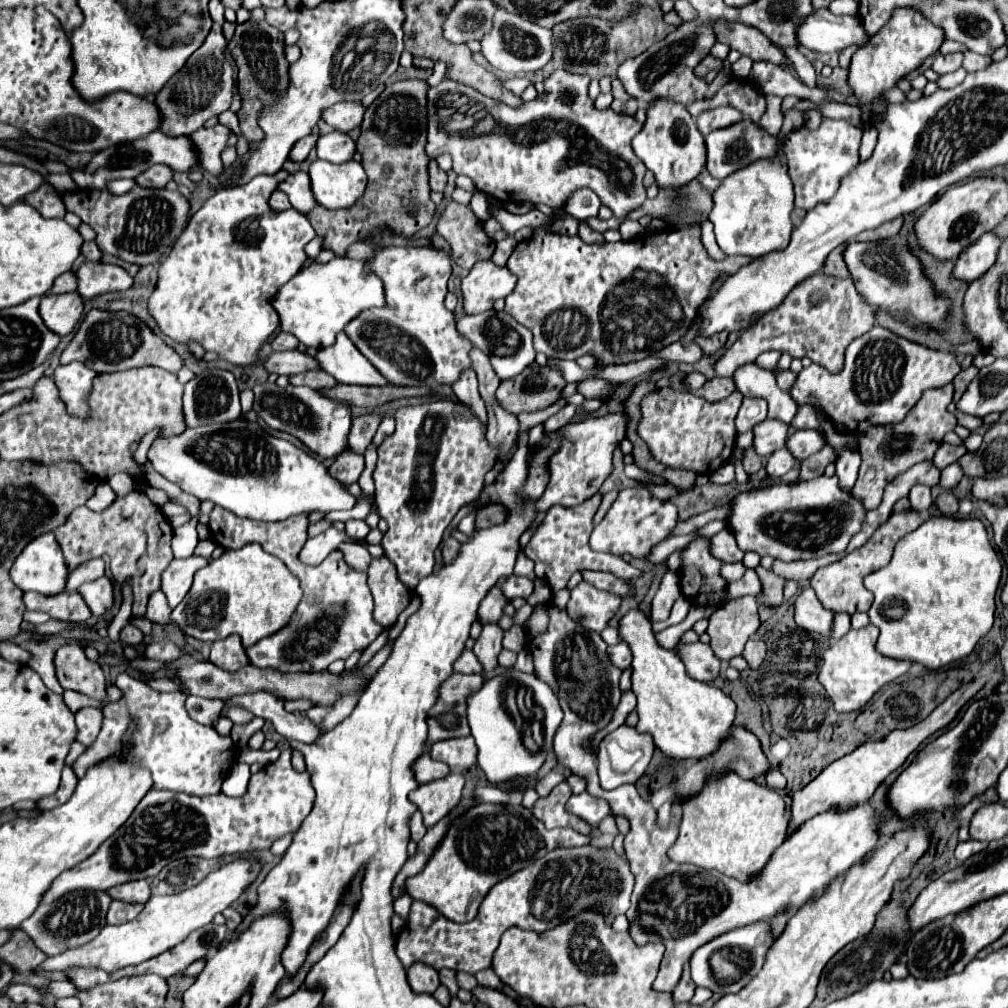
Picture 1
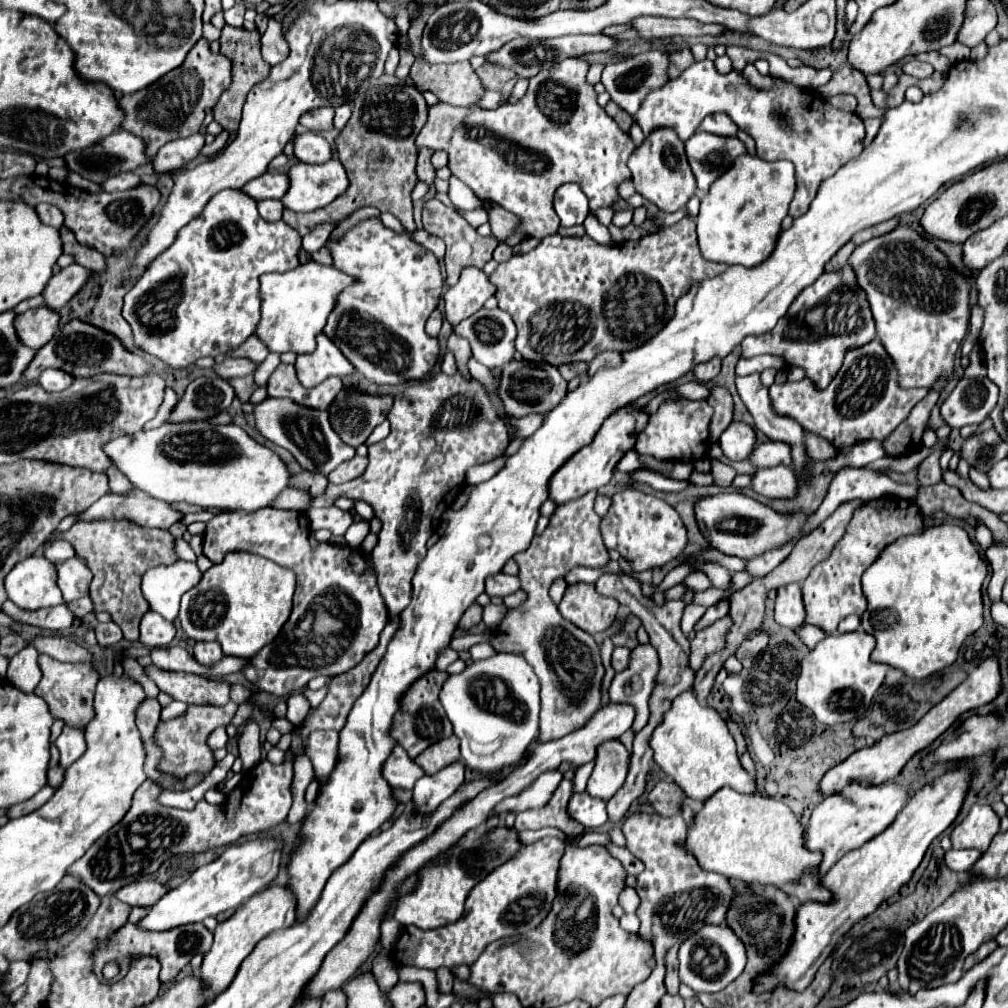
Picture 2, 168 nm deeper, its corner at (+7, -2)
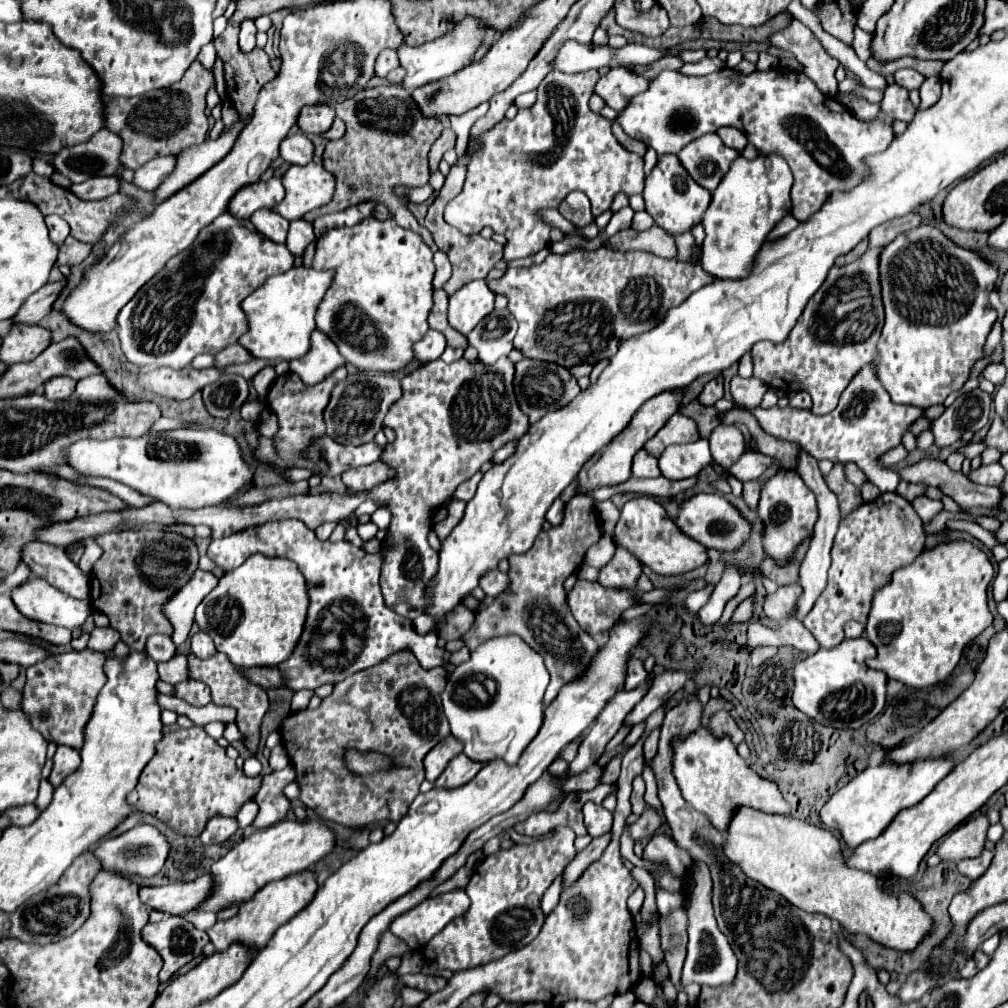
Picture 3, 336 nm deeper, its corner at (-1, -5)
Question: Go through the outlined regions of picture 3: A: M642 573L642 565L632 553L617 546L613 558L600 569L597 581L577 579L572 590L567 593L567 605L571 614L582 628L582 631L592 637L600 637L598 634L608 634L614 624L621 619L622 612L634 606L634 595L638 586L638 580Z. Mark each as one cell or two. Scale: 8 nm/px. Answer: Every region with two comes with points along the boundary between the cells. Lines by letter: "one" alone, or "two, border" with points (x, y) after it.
A: two, border (597, 580), (606, 587), (628, 588), (633, 591)

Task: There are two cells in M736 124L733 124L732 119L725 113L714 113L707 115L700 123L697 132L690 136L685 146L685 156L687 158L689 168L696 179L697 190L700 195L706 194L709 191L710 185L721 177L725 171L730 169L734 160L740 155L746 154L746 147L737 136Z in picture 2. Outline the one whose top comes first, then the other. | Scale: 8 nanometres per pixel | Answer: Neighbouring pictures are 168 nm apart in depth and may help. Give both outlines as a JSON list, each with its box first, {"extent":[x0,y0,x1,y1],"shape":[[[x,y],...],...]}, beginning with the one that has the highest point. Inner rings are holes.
[{"extent":[697,113,737,137],"shape":[[[714,113],[707,115],[700,123],[697,132],[711,133],[720,137],[735,137],[737,136],[736,124],[733,124],[732,119],[725,113]]]},{"extent":[684,132,747,195],"shape":[[[694,132],[684,146],[700,195],[706,194],[710,185],[730,169],[734,160],[747,152],[738,136],[720,137],[706,132]]]}]

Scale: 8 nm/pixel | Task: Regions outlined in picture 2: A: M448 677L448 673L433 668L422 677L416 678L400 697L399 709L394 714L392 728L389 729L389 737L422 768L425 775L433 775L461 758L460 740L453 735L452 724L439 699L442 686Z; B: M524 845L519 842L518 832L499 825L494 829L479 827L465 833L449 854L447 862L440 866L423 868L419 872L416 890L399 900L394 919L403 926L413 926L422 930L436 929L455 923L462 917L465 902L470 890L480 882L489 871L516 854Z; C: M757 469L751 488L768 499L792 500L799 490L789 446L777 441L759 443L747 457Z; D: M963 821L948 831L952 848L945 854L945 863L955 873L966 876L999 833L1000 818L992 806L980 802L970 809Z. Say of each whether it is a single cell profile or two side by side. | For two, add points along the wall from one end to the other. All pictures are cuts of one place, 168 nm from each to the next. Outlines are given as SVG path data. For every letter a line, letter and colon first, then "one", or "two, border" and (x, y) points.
A: two, border (452, 733), (450, 736), (427, 746), (413, 760)
B: one
C: two, border (791, 466), (778, 464), (757, 470)
D: two, border (951, 849), (976, 848), (981, 852)

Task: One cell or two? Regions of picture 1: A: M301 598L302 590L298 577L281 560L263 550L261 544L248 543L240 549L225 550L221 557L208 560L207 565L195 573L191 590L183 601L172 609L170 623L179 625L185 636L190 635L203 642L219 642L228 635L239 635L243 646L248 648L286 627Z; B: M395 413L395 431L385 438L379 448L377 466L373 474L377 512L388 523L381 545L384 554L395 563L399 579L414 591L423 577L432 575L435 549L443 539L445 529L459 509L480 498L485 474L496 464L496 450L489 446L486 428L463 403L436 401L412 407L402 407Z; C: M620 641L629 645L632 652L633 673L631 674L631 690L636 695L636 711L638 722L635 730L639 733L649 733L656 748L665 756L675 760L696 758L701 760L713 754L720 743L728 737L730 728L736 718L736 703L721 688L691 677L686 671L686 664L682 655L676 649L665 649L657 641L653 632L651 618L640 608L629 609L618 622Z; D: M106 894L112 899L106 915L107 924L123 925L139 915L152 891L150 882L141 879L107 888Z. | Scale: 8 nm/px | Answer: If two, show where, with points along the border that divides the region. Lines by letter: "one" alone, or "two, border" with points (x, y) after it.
A: one
B: one
C: one
D: two, border (112, 900), (117, 899), (124, 902), (143, 904)

